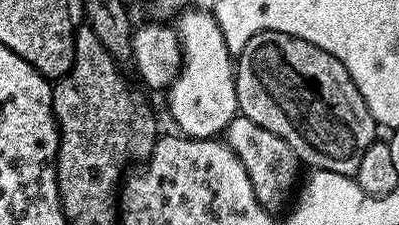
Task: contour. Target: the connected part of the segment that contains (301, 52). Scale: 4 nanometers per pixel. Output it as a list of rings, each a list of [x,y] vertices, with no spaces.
[[[280,32],[253,34],[253,38],[249,38],[249,42],[245,42],[245,50],[237,53],[235,89],[237,90],[237,102],[242,116],[257,122],[257,126],[265,126],[265,130],[269,130],[269,134],[277,134],[277,138],[285,138],[285,142],[289,142],[292,150],[299,155],[300,161],[304,165],[312,164],[315,167],[312,169],[318,170],[320,173],[354,177],[357,166],[361,166],[361,154],[365,154],[365,150],[369,150],[369,146],[375,143],[377,139],[377,133],[375,133],[377,125],[373,114],[369,110],[369,106],[365,106],[365,98],[361,98],[359,87],[353,82],[349,70],[345,70],[345,66],[341,66],[341,62],[337,62],[337,58],[333,58],[333,54],[321,50],[321,46],[313,46],[313,42],[305,42],[296,36],[281,34]]]

